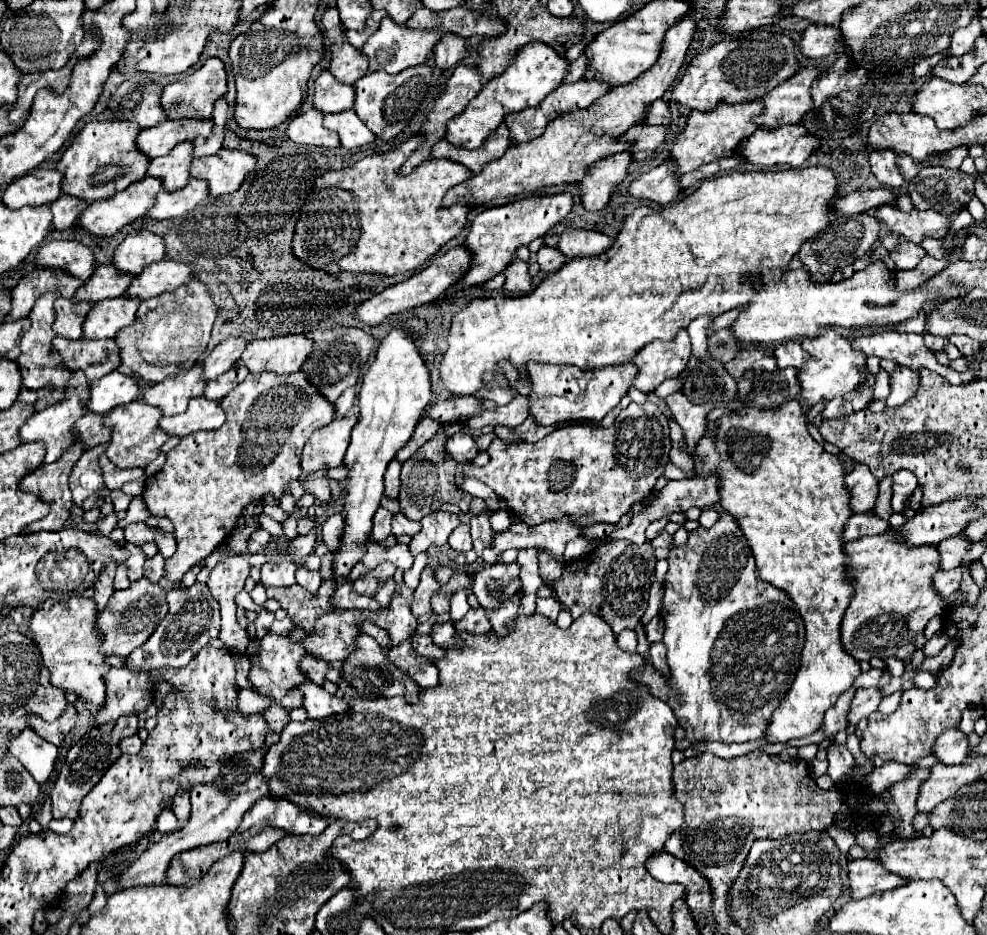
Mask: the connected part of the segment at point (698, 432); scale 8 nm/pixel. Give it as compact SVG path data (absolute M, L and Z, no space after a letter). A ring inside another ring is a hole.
M681 391L669 395L665 399L665 403L671 409L671 415L675 417L675 421L681 425L683 437L685 437L685 443L687 443L687 449L689 449L689 455L693 457L697 441L701 441L701 437L707 431L707 427L705 427L707 425L707 413L713 407L717 407L717 403L709 401L703 403L703 405L695 405Z

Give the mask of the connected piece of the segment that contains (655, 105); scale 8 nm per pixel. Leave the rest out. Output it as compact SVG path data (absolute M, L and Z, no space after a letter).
M663 99L653 101L653 103L651 103L651 109L649 109L649 113L647 113L645 123L651 123L651 125L669 125L669 123L671 123L669 103L665 103Z

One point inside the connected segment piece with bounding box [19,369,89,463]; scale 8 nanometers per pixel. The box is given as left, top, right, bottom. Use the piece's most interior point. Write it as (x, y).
(54, 426)

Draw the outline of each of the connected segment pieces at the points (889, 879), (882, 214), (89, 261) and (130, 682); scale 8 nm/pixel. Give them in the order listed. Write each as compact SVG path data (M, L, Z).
M853 859L849 863L849 887L853 899L863 899L879 891L889 891L905 885L905 877L887 873L877 859Z
M881 205L877 217L887 225L889 231L899 233L905 241L921 243L923 237L943 237L951 227L951 217L937 213L935 209L911 209L901 211L895 205Z
M49 241L41 245L37 265L63 269L65 273L71 273L83 281L87 281L97 267L93 251L77 241Z
M121 665L111 667L107 671L105 685L107 685L107 703L97 713L97 723L91 725L101 725L109 719L117 721L121 715L141 713L153 703L157 681L153 681L151 673Z

